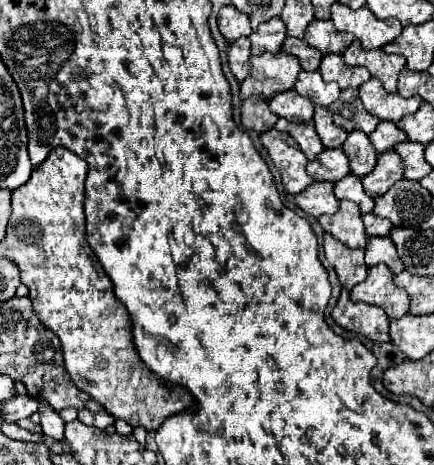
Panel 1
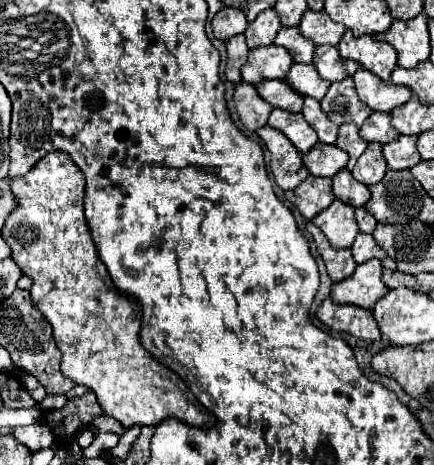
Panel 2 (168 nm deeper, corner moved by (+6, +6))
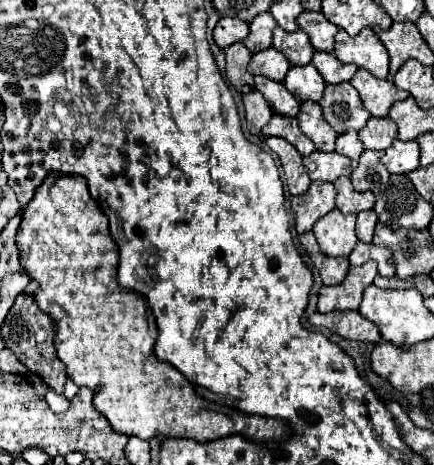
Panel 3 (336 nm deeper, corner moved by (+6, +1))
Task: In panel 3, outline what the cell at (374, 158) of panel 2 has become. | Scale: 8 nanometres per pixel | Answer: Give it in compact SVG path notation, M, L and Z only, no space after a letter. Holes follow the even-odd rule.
M365 150L359 158L357 168L351 174L351 182L355 186L355 190L365 192L371 188L379 188L383 184L387 184L389 180L389 172L387 168L381 164L381 152L375 150Z

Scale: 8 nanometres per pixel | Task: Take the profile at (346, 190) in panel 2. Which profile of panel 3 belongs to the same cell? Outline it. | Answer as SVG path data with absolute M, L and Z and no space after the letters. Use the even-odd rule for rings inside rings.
M349 178L335 180L337 188L337 208L345 214L359 214L375 206L375 196L371 192L357 192Z

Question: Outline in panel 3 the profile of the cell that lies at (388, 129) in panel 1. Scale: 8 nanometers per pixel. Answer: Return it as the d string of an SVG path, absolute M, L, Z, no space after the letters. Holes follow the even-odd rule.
M369 118L363 130L359 130L359 138L369 150L385 150L397 140L397 124L391 118Z

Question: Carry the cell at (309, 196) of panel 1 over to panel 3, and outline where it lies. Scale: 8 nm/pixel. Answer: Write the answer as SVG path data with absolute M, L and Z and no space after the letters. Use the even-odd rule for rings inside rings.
M311 182L307 194L291 198L295 212L295 228L299 234L309 232L313 224L335 208L335 186L327 182Z

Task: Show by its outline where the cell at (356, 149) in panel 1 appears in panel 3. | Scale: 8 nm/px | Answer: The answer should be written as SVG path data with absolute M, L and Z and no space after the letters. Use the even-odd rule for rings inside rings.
M349 130L349 132L345 132L345 134L339 134L339 136L337 136L337 152L343 154L343 156L347 156L347 158L351 158L351 166L355 168L359 156L361 156L361 152L363 152L363 142L359 140L357 132Z

